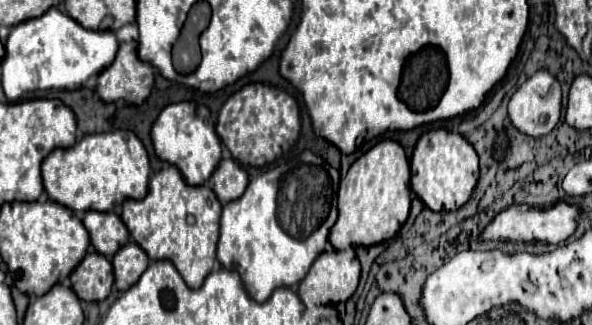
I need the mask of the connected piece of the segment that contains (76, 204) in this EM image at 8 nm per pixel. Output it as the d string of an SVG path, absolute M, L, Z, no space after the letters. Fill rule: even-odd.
M132 131L84 135L68 149L56 149L42 161L42 179L48 199L72 211L114 211L124 199L140 201L148 189L150 163L144 145Z

